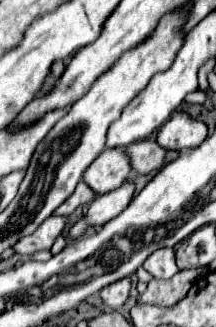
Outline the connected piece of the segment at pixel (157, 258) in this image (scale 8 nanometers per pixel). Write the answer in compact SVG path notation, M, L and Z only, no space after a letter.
M161 248L159 252L153 252L145 260L143 268L153 278L157 278L157 280L169 280L169 278L173 278L179 272L179 268L175 264L175 250L173 248Z

